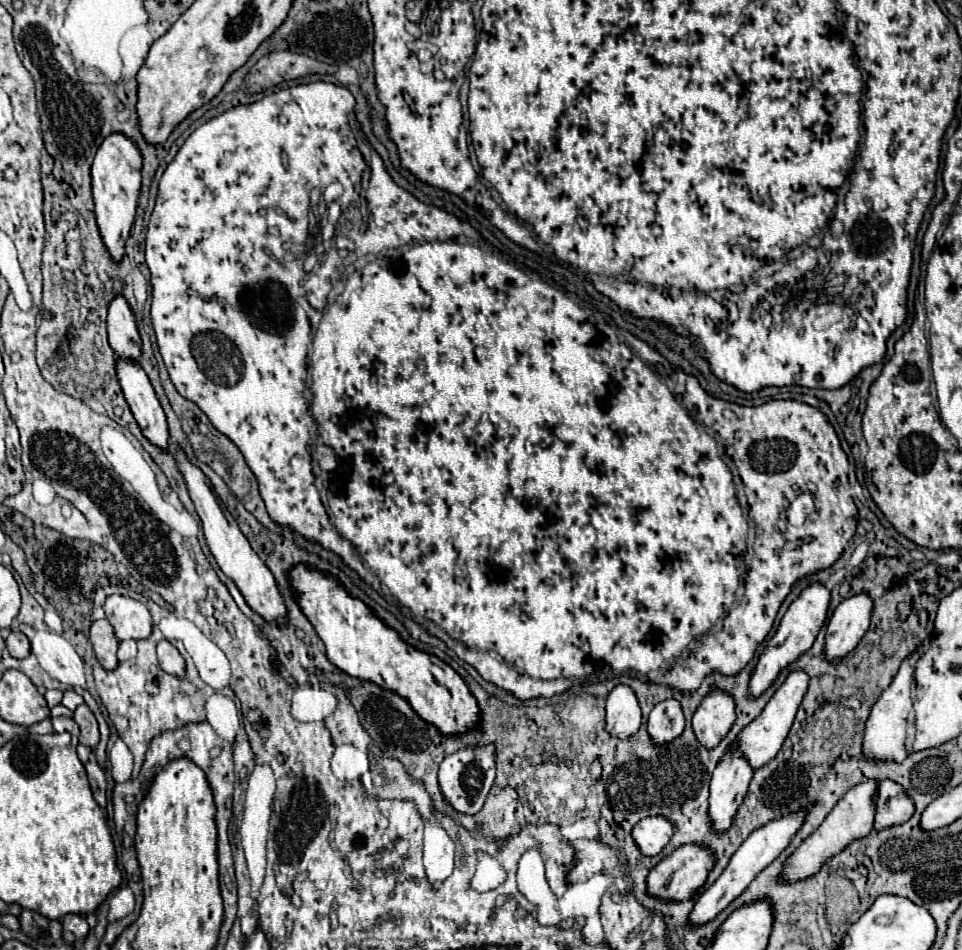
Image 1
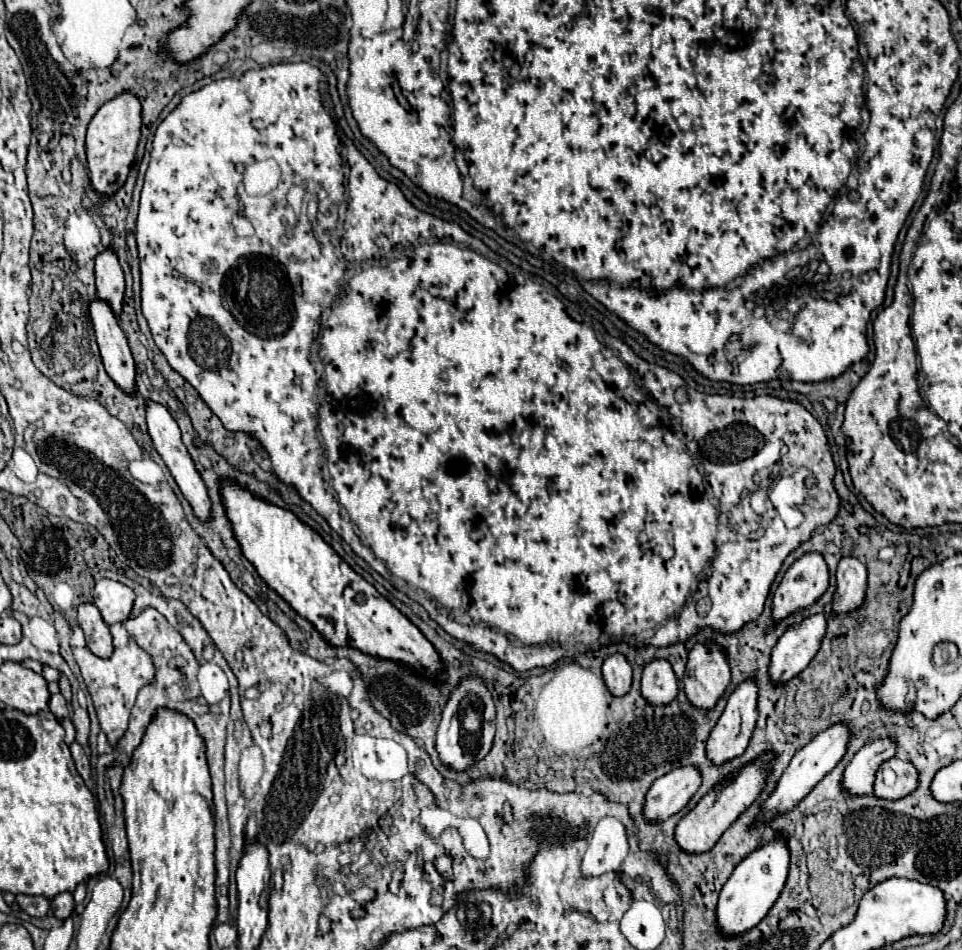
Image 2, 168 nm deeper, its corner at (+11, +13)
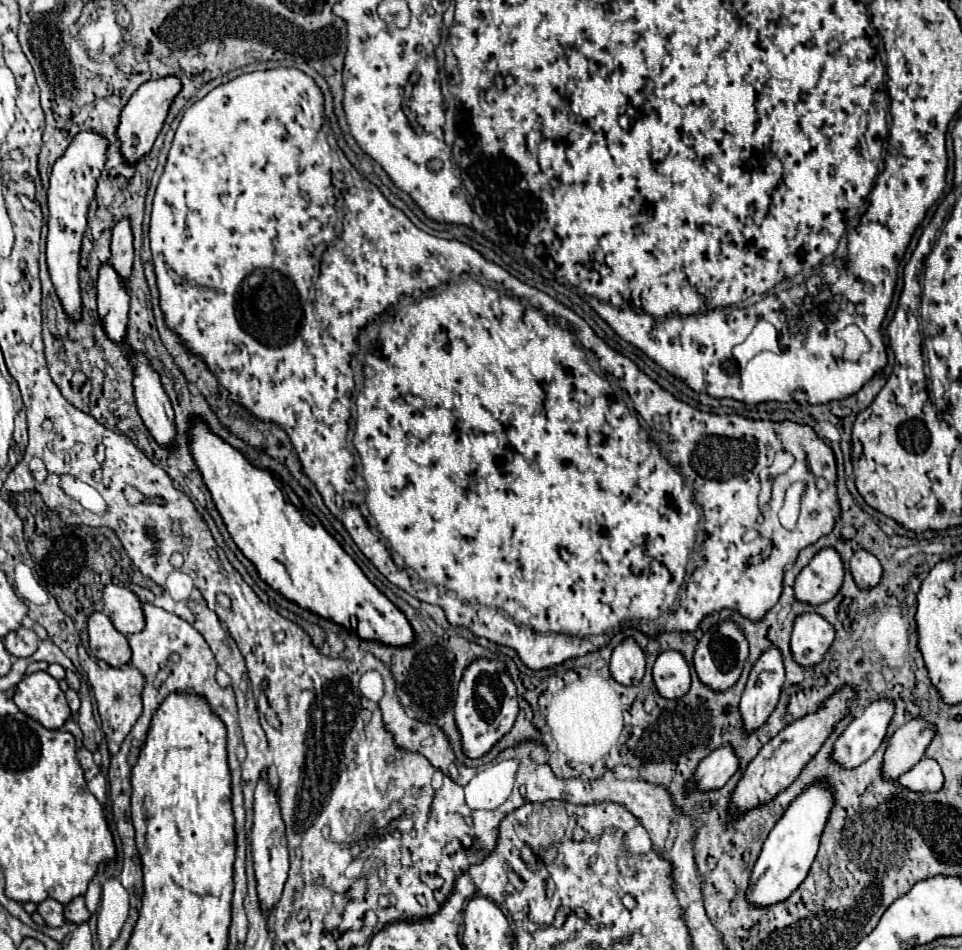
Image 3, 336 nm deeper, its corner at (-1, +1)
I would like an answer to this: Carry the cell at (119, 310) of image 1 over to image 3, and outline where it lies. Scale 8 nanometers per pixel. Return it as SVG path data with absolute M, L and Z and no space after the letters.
M121 220L113 228L109 264L115 268L115 272L123 280L123 284L129 284L131 266L133 266L133 234L131 234L129 220Z

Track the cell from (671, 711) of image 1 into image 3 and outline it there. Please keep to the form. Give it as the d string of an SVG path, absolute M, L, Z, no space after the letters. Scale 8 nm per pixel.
M675 650L661 652L653 666L653 680L661 698L667 700L683 698L691 686L689 666L685 658Z

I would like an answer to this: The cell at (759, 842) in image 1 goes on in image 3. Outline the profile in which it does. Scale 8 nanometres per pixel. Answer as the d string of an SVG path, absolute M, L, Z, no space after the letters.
M875 700L859 718L853 718L853 722L835 740L831 760L841 768L851 770L871 758L885 738L891 708L893 704L889 700Z

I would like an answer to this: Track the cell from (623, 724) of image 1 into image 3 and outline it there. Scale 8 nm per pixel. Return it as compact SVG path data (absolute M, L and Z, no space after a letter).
M623 640L611 658L611 674L623 686L637 686L645 674L645 654L633 640Z

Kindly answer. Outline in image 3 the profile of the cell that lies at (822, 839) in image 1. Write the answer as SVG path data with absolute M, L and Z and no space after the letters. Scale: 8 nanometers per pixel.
M911 720L899 728L885 750L881 776L883 780L897 780L901 774L909 772L925 754L927 744L931 742L931 726L923 724L923 720Z

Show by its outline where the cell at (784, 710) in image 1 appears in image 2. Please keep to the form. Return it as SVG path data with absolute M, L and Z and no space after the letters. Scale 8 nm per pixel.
M813 614L785 630L785 634L777 640L771 654L769 670L771 680L775 684L785 684L807 668L807 664L813 660L821 646L825 628L827 628L825 616Z

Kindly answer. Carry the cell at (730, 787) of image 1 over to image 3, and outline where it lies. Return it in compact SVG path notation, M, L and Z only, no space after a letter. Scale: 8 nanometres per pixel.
M769 648L753 666L747 686L741 696L741 718L743 718L743 732L753 734L759 730L779 702L779 694L785 680L783 660L777 648Z

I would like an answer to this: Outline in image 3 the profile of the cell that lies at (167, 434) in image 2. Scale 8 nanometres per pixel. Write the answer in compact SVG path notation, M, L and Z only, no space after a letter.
M129 356L135 370L135 400L139 414L159 446L171 450L177 440L175 412L159 382L159 376L143 356Z

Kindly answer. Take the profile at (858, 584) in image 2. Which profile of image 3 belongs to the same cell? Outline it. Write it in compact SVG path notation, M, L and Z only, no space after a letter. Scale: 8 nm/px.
M865 550L855 552L849 566L851 566L853 580L861 590L869 590L869 588L875 588L879 584L879 580L881 580L881 564L869 552L865 552Z

